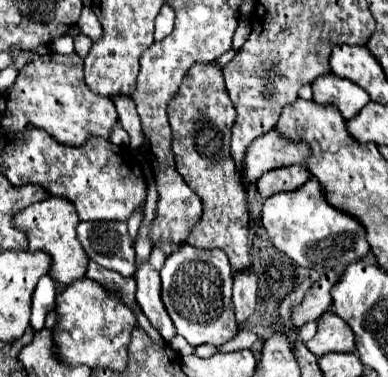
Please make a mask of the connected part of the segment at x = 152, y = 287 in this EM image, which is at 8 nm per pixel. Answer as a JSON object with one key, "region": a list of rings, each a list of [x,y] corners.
{"region":[[[142,264],[136,270],[136,284],[138,284],[136,300],[144,310],[144,316],[152,322],[154,328],[158,328],[158,332],[168,342],[176,334],[176,328],[160,296],[160,274],[150,264]]]}

